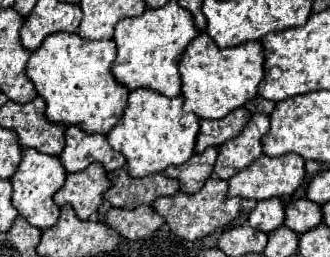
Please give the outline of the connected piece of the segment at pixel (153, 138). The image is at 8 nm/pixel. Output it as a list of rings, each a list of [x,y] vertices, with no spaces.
[[[138,88],[134,92],[130,92],[130,102],[128,102],[128,108],[122,116],[122,122],[118,122],[108,132],[108,142],[114,146],[114,150],[118,150],[126,156],[128,172],[132,174],[132,178],[144,178],[144,176],[150,176],[156,172],[164,172],[172,164],[188,162],[194,156],[198,132],[200,132],[200,118],[196,118],[196,114],[184,112],[184,98],[182,96],[168,98],[164,94],[158,94],[156,90]]]

